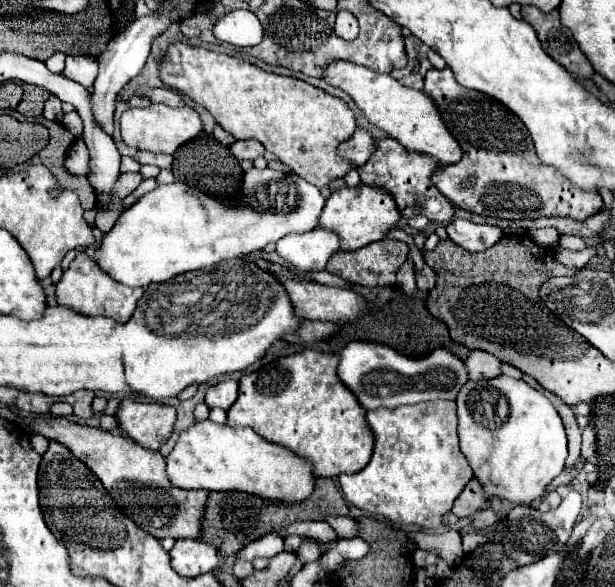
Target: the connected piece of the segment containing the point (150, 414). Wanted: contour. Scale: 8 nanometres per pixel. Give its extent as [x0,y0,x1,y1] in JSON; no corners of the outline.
[116,399,176,449]

